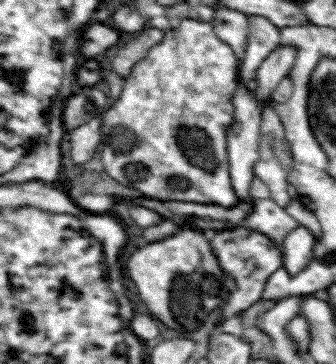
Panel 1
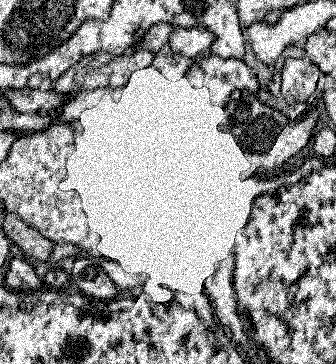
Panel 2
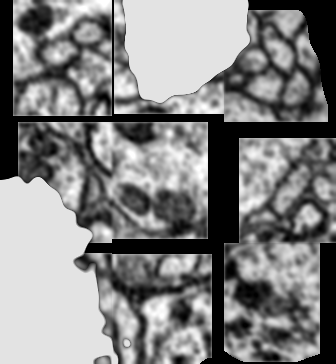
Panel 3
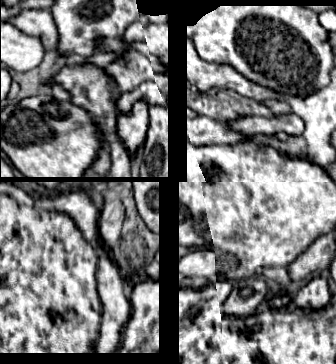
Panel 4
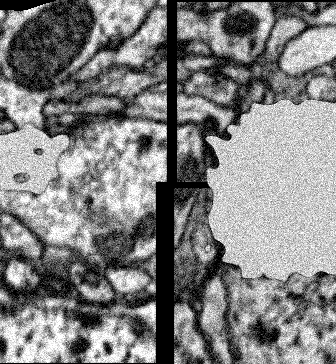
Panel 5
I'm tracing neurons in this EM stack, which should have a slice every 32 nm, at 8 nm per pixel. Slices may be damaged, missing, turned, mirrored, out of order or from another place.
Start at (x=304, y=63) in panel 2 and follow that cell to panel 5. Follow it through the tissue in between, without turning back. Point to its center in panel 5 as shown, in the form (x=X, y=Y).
(x=322, y=90)

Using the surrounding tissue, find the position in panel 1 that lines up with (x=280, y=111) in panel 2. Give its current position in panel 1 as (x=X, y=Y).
(x=203, y=329)

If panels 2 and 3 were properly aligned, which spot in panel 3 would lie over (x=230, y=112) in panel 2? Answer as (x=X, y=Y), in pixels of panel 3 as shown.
(x=54, y=140)

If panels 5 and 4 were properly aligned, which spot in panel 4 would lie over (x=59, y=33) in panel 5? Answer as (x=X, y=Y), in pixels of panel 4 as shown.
(x=266, y=47)

